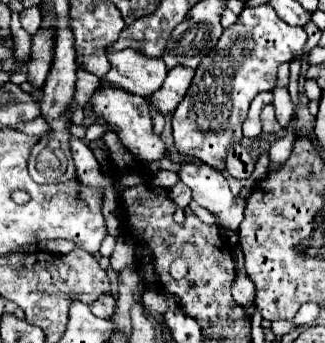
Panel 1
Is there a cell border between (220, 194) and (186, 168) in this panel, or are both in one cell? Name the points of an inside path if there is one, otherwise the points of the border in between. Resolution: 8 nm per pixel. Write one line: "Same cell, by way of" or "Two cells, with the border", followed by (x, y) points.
Same cell, by way of (198, 182), (184, 176)

